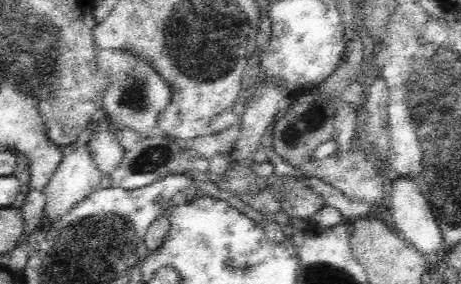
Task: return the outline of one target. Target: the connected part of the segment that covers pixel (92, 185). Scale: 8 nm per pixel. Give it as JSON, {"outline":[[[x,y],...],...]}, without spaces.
{"outline":[[[87,145],[77,148],[73,148],[73,146],[66,148],[63,159],[59,161],[59,165],[55,170],[50,181],[42,189],[46,197],[44,205],[44,219],[46,221],[55,221],[55,219],[63,217],[63,213],[67,213],[75,203],[79,203],[84,197],[87,197],[95,189],[105,184],[105,177],[98,165],[95,165],[91,150]]]}

